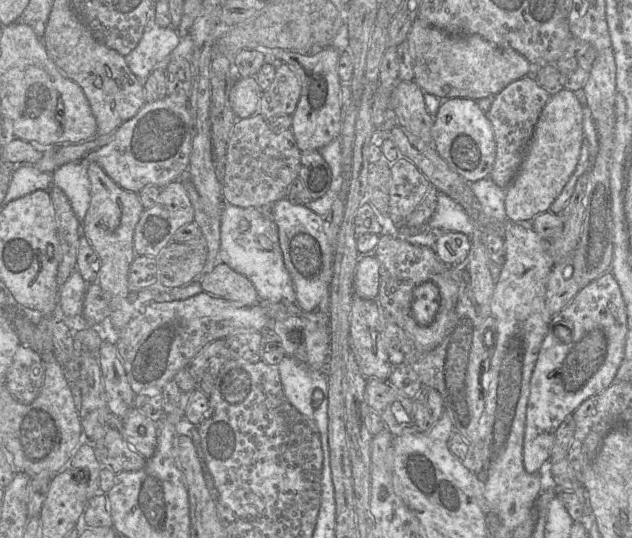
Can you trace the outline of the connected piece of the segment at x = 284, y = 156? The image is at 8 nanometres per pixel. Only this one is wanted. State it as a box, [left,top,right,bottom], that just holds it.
[221,113,300,208]

